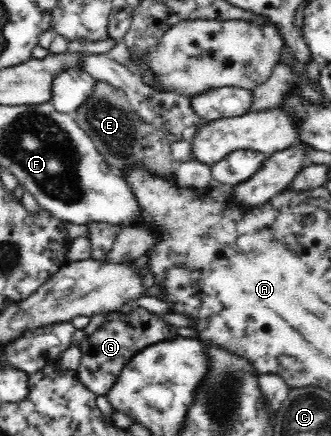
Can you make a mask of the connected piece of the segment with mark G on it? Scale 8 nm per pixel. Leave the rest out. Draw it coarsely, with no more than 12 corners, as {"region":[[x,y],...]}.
{"region":[[144,307],[103,316],[78,380],[107,395],[140,349],[177,337]]}

